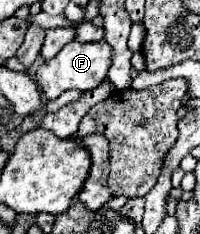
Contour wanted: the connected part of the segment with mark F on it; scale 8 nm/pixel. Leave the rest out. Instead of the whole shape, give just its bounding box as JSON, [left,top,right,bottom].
[36,41,112,99]

